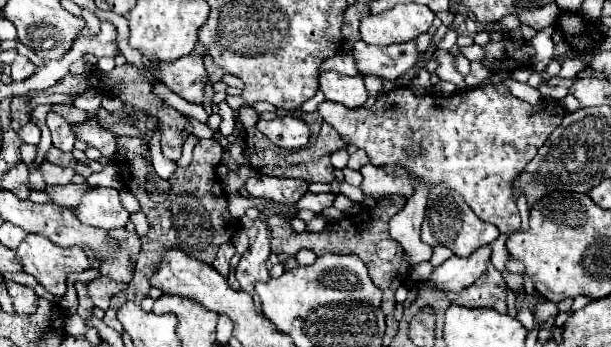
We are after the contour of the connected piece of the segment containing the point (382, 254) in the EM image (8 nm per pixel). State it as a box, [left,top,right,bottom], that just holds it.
[268,197,410,315]

